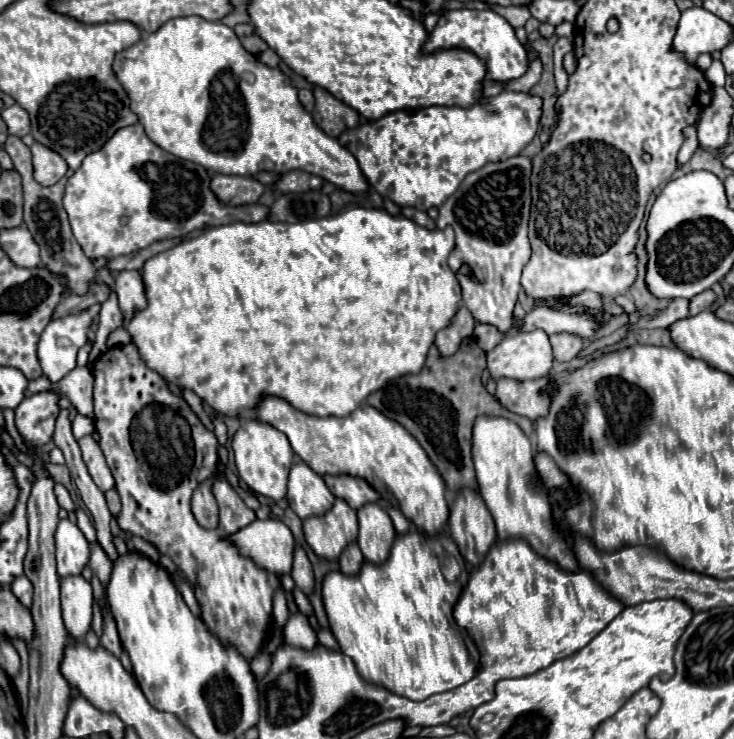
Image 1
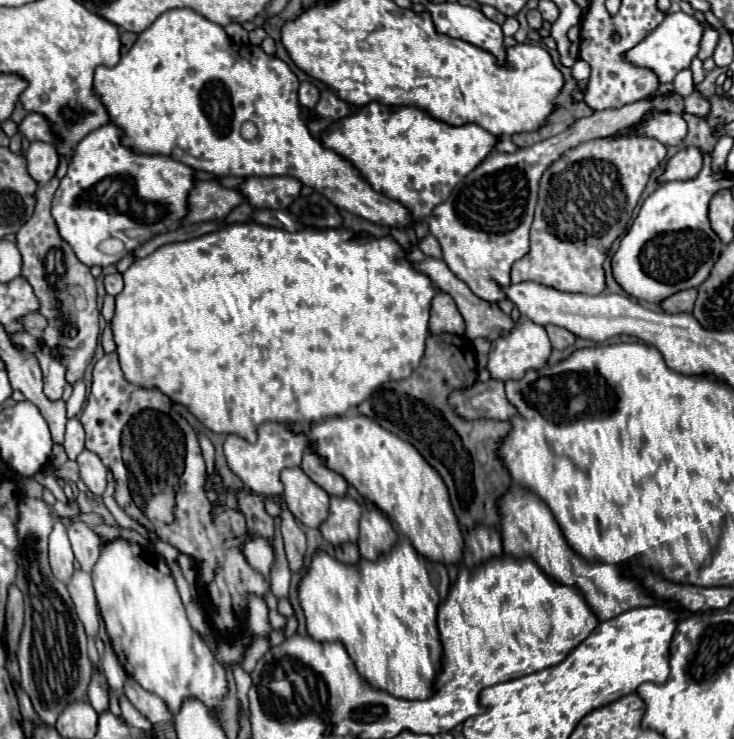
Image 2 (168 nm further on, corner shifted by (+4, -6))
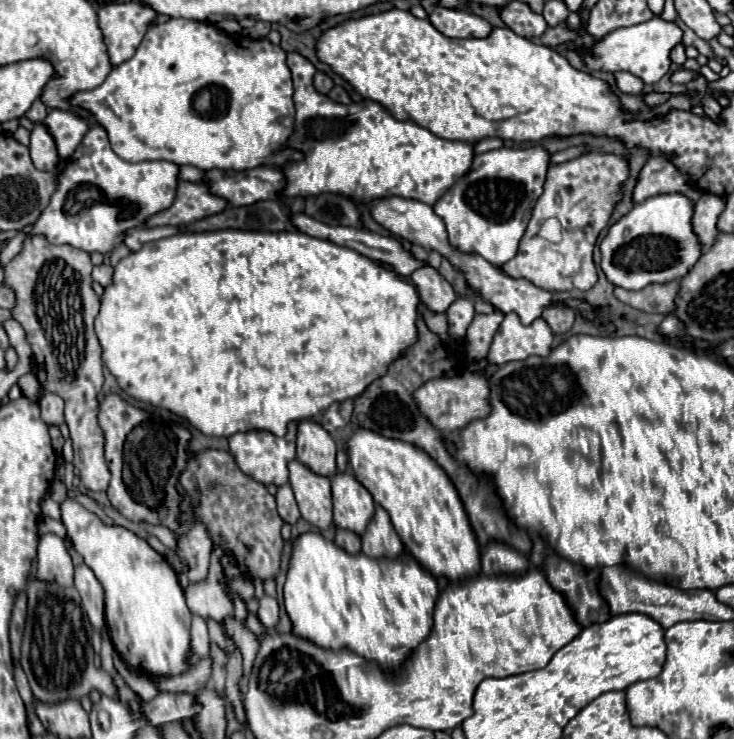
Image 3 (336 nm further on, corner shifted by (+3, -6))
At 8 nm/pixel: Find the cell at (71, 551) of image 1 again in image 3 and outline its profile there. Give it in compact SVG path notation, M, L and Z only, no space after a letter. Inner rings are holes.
M43 534L39 538L37 556L37 580L57 582L59 586L73 586L73 562L67 554L63 538L55 534Z

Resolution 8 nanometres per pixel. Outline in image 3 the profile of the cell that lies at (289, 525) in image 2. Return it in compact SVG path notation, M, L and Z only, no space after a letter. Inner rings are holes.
M289 484L279 486L275 498L277 498L277 510L279 510L281 518L285 522L289 522L289 524L295 524L299 520L299 508L297 508L297 502L295 502L291 486Z

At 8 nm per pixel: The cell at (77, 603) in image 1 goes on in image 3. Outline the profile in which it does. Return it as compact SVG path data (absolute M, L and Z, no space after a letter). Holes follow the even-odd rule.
M79 564L75 568L75 588L79 590L79 594L83 598L83 606L89 616L89 622L93 624L95 630L101 630L105 626L103 586L87 564Z

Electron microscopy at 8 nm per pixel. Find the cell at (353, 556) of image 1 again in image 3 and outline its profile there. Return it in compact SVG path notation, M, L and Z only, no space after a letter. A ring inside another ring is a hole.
M337 528L335 544L341 546L343 550L347 550L349 554L359 554L359 552L361 552L361 538L359 538L359 534L355 534L355 532L351 532L351 530Z

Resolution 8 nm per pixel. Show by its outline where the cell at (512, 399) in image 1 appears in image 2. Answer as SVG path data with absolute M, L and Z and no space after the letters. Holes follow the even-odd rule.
M488 380L476 382L472 388L456 390L450 396L454 410L468 420L474 418L492 418L492 420L508 420L518 414L516 406L508 402L504 382Z

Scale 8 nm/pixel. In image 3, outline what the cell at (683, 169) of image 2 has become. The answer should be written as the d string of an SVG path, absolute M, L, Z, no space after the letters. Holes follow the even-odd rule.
M651 156L639 172L633 202L643 202L651 196L685 192L689 188L689 178L681 174L667 158Z

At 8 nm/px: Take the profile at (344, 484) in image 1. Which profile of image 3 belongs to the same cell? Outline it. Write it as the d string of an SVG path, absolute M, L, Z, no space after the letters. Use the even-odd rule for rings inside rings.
M301 420L297 428L297 460L321 476L335 474L337 444L319 422Z

